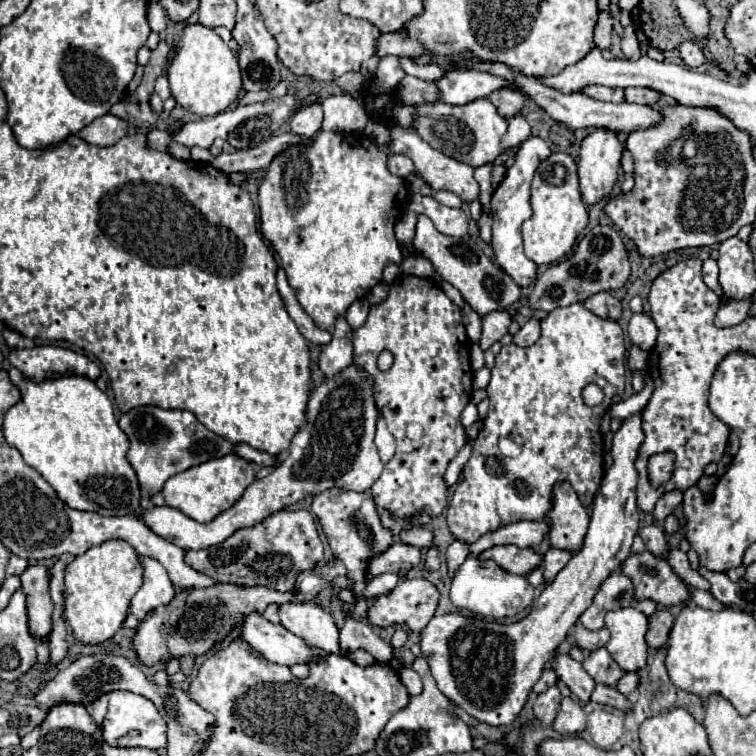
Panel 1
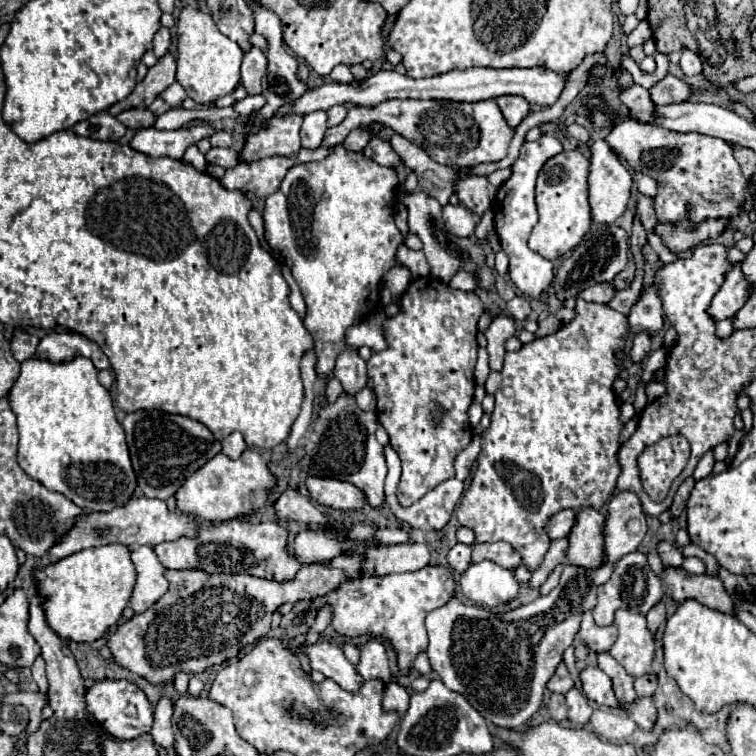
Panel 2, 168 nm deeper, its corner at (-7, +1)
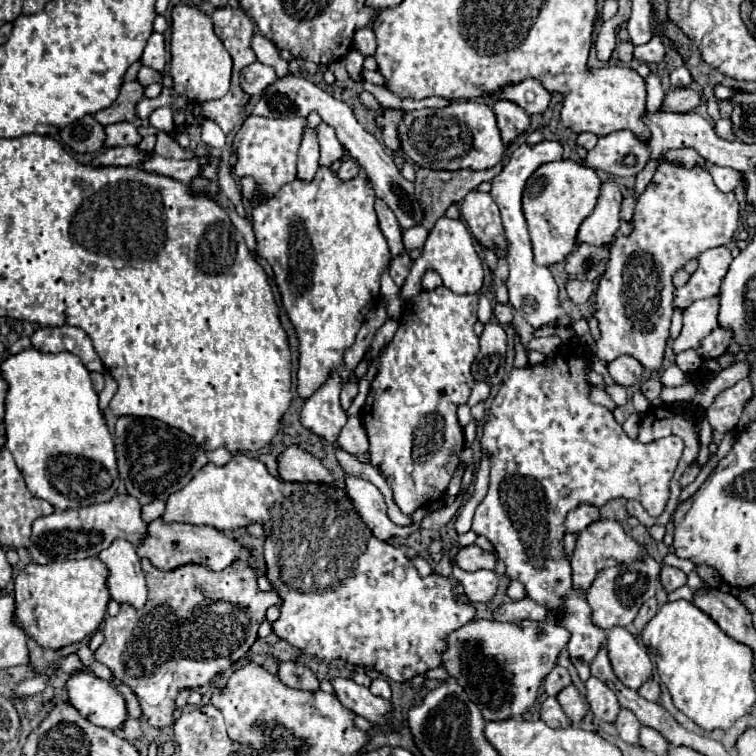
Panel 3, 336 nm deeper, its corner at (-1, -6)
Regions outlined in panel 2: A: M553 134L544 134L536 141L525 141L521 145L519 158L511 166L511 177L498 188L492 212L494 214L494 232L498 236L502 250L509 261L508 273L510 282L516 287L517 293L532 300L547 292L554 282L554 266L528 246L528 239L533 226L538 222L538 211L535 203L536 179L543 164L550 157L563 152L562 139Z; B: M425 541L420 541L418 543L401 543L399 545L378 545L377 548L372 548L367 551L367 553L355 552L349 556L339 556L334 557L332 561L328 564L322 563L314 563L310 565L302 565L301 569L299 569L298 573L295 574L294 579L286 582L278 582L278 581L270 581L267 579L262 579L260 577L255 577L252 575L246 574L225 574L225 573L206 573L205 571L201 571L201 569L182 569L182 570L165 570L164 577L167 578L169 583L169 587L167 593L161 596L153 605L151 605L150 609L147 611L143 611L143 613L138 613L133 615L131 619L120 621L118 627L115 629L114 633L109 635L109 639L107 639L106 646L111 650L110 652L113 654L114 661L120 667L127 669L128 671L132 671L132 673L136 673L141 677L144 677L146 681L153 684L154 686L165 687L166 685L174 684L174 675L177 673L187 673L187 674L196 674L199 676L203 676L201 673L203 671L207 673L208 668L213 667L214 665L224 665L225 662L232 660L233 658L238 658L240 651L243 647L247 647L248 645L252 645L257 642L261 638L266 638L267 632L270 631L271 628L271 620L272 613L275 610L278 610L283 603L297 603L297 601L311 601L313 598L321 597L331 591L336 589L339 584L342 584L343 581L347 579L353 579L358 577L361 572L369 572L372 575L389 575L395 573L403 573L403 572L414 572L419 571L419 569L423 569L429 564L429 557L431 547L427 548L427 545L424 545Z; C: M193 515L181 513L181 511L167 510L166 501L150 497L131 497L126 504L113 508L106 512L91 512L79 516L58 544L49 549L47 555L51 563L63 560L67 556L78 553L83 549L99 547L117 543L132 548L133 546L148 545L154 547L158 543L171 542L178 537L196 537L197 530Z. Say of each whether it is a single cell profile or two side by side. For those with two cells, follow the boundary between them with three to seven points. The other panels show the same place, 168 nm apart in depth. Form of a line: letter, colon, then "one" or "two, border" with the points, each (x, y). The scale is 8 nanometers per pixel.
A: one
B: one
C: one

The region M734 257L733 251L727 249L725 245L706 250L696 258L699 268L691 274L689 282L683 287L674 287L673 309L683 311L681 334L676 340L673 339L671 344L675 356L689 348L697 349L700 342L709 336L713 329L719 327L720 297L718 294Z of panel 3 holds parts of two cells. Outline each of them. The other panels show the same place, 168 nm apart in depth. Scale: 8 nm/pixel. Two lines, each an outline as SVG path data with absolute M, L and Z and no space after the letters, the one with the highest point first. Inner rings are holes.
M725 245L716 247L716 249L706 250L706 252L701 253L701 255L696 258L696 261L699 263L699 268L691 274L689 282L687 282L683 287L674 287L672 302L673 309L684 311L697 300L717 296L721 291L721 284L723 279L725 279L727 271L729 271L729 266L734 257L733 251L727 249Z
M719 295L697 300L684 310L681 334L671 344L673 354L677 356L689 348L697 349L700 342L719 327L719 311Z

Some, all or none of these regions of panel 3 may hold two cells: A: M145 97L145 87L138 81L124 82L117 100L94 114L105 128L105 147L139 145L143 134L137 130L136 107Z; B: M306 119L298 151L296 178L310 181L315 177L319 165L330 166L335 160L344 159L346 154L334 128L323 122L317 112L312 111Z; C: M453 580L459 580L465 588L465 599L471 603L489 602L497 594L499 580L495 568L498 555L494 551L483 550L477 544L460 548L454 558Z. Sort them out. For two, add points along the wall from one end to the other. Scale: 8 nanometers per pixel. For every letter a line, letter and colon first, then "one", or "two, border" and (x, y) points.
A: two, border (136, 123), (133, 121), (116, 121), (108, 123), (104, 127)
B: two, border (322, 121), (316, 128), (320, 164)
C: two, border (458, 567), (466, 571), (480, 568), (492, 569), (494, 571)

